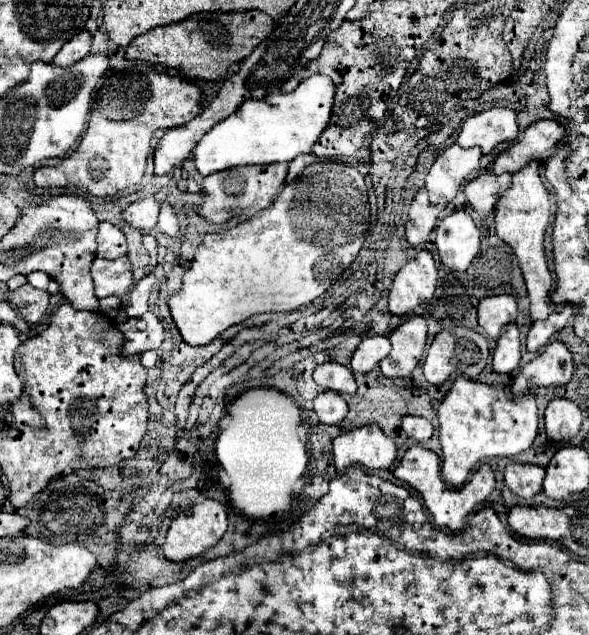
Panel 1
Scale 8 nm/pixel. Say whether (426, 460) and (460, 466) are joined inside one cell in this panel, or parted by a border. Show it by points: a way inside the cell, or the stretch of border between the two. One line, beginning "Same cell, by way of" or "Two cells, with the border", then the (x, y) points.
Two cells, with the border (441, 461), (440, 474), (450, 486), (463, 486), (471, 478), (475, 469), (481, 463), (487, 462)

